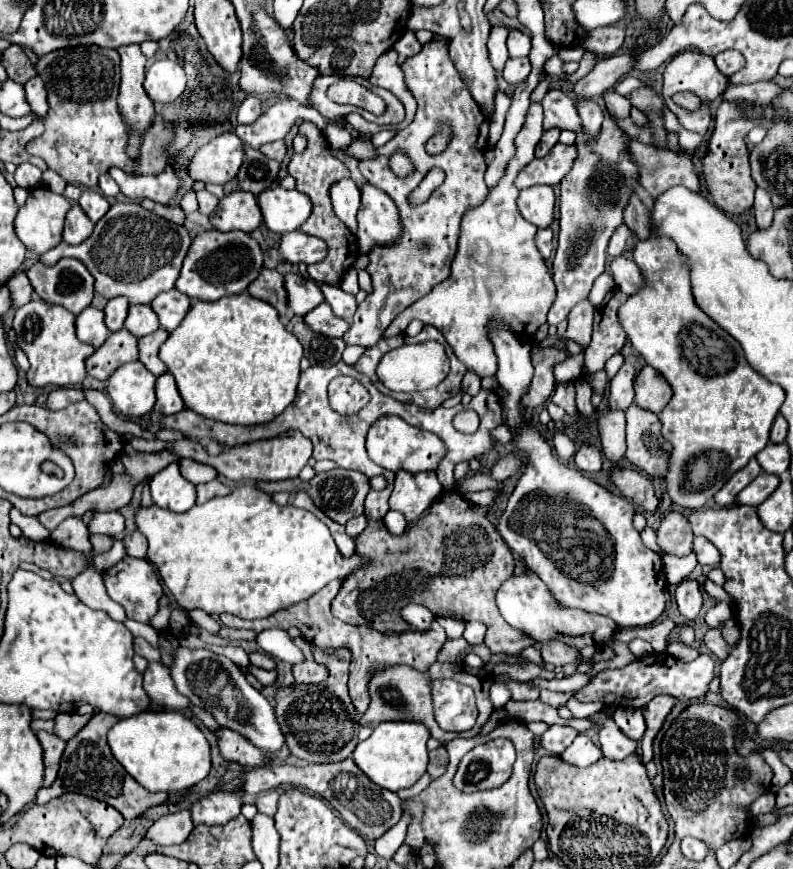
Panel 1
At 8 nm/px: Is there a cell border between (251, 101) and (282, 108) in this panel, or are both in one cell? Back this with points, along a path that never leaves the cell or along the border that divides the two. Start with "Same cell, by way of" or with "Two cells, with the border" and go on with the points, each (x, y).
Two cells, with the border (239, 124), (249, 124), (252, 122), (256, 122), (256, 120), (263, 114), (265, 108)

